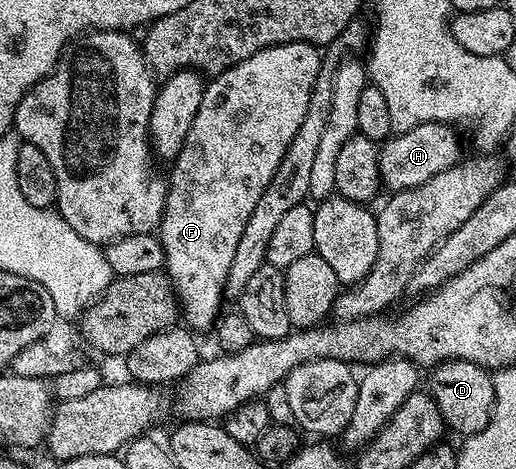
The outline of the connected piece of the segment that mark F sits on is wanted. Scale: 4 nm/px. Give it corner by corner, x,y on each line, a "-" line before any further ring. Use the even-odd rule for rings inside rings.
305,41
271,45
250,55
250,59
242,59
242,63
215,74
204,86
198,115
194,115
194,123
190,123
190,131
186,131
186,143
182,143
182,151
178,151
170,165
172,178
168,181
168,198
162,201
164,214
158,230
164,252
163,268
172,281
179,316
189,330
211,330
221,316
220,304
226,301
224,284
230,263
234,263
238,239
242,239
242,231
246,231
254,203
258,203
262,191
270,187
270,179
274,179
274,171
278,171
282,155
286,155
286,147
290,147
290,139
298,135
298,127
302,127
302,119
306,119
316,80
322,76
320,53
317,46

